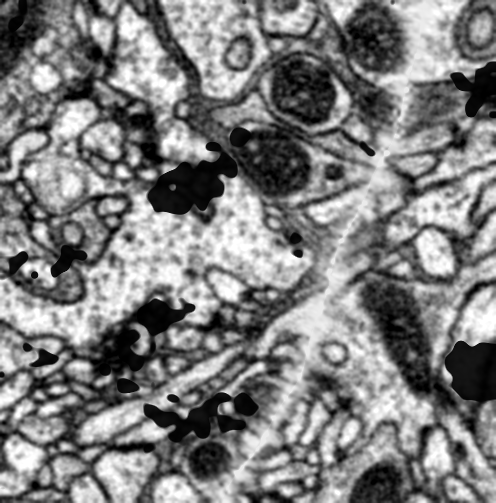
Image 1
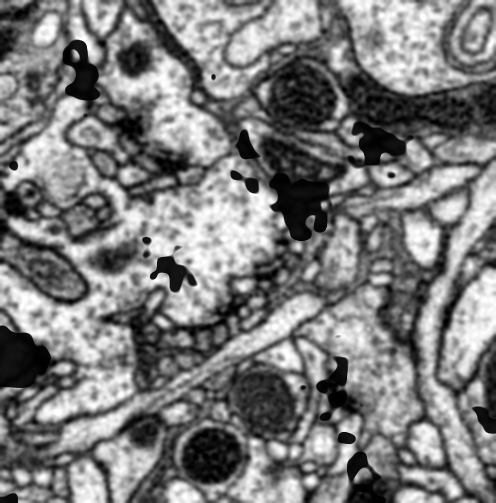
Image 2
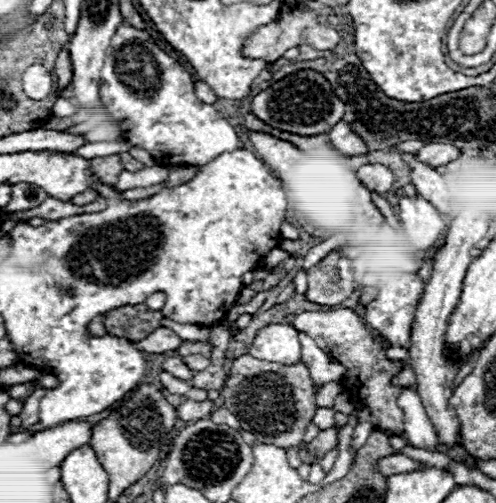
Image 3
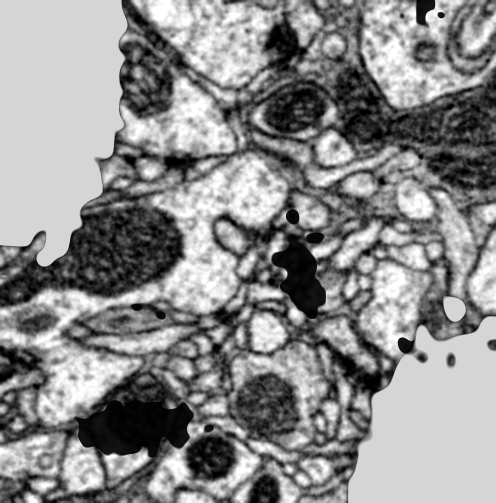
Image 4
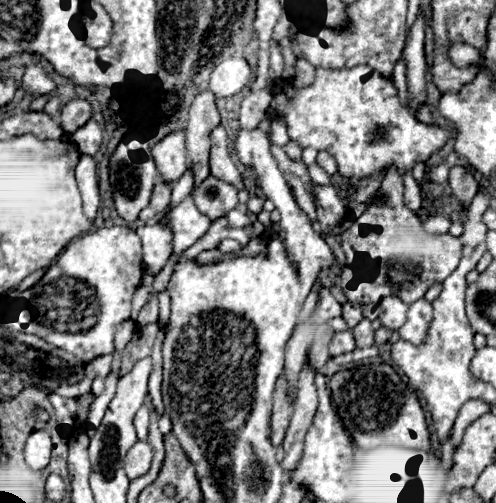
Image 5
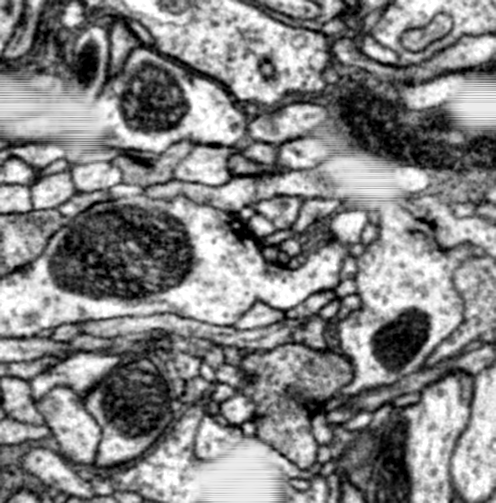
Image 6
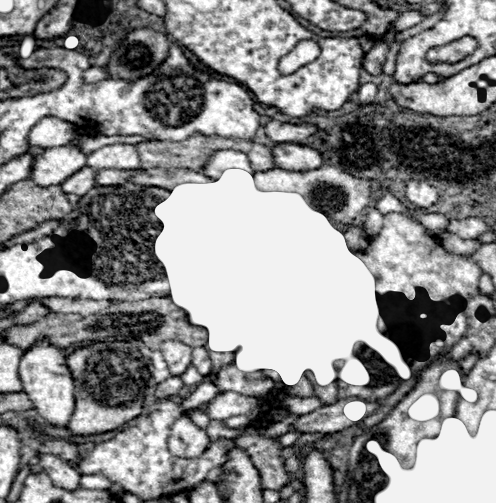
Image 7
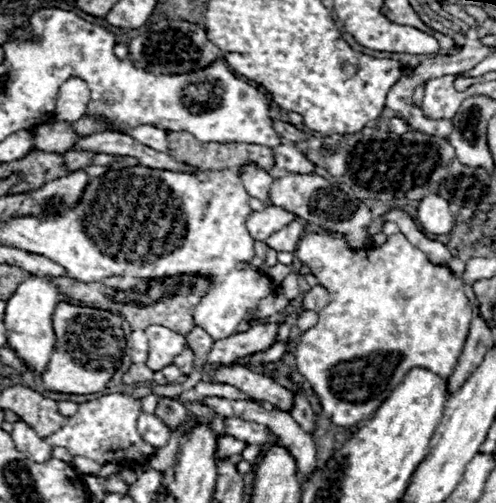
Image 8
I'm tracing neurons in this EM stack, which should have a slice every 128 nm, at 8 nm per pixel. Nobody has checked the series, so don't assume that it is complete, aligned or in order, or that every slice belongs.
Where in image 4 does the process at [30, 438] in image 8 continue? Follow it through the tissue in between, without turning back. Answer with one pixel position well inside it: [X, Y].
[39, 456]

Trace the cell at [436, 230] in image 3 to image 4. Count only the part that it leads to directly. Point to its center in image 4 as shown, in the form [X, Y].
[413, 201]

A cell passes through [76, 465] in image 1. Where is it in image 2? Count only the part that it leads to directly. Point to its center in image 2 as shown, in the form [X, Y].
[60, 488]

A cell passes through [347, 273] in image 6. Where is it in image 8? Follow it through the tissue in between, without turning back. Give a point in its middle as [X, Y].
[315, 301]

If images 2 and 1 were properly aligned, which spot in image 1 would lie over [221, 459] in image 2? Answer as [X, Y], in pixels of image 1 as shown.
[221, 465]

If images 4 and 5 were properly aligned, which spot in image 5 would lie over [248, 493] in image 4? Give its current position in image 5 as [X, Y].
[481, 315]

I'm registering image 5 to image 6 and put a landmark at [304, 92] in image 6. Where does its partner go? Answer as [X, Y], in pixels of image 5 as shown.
[109, 156]

